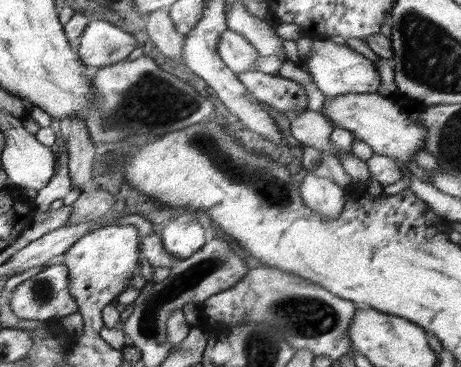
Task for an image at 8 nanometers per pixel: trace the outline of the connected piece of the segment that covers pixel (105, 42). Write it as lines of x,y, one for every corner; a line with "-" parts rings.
95,20
80,36
79,56
88,67
99,69
126,61
136,47
134,36
124,32
119,24

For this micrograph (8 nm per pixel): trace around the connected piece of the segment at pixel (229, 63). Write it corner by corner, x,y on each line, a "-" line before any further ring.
227,29
218,42
218,54
224,64
236,74
254,71
260,57
256,47
242,34

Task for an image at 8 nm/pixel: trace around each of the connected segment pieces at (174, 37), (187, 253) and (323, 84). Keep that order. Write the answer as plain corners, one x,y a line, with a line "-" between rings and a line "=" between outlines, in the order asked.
162,8
146,15
146,32
154,46
174,62
182,62
182,48
187,36
179,34
169,16
169,9
=
194,217
187,222
172,219
172,222
162,230
161,241
168,253
182,260
192,256
204,246
206,243
204,232
206,232
204,226
=
329,38
313,40
310,51
303,57
302,65
316,82
325,100
340,94
376,93
381,85
381,78
371,60
354,49
335,43

